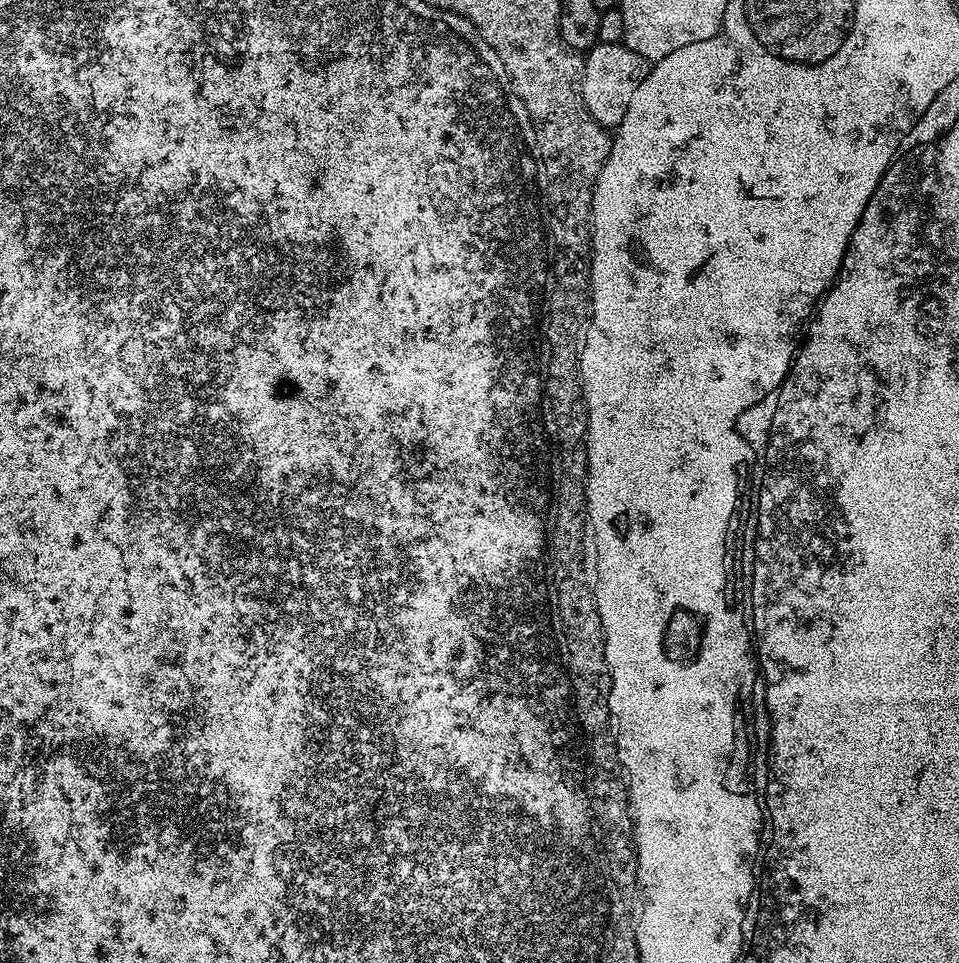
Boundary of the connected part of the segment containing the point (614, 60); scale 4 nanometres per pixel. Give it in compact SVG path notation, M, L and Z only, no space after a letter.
M597 42L589 48L584 56L584 77L582 78L582 94L586 102L586 110L603 128L615 130L619 128L622 118L626 118L626 110L630 106L630 98L634 98L634 90L644 81L648 73L649 61L642 59L634 50L630 50L623 42L619 44L601 44Z

